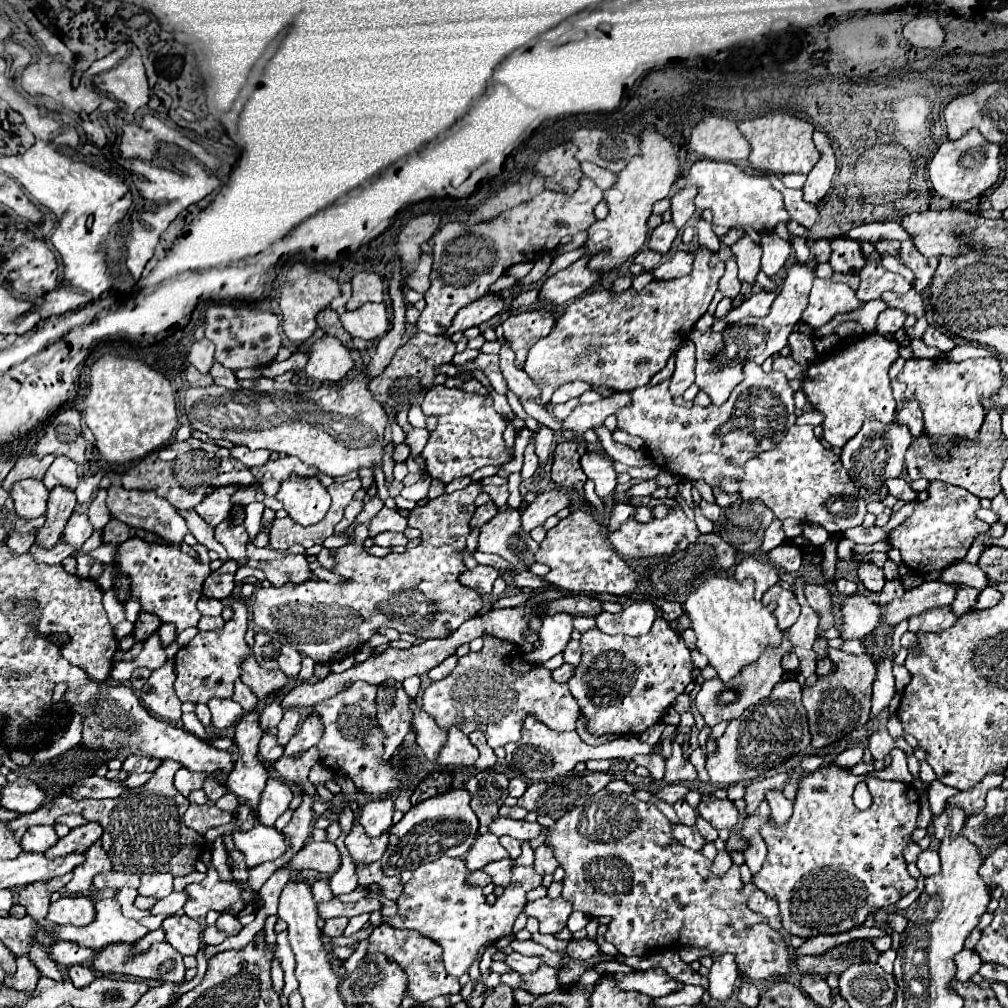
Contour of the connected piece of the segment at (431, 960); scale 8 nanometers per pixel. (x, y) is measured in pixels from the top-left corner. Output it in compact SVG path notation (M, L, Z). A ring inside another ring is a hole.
M380 925L378 929L372 931L370 935L370 947L368 953L386 953L386 957L390 957L390 961L400 963L406 973L408 973L408 995L412 995L416 1001L426 1003L428 999L434 999L438 995L454 995L460 993L460 983L456 977L448 975L442 963L442 947L426 937L422 937L420 933L414 931L400 931L400 929L390 929L388 925Z

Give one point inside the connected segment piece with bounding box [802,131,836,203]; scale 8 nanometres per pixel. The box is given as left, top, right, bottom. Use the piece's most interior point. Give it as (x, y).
(819, 180)

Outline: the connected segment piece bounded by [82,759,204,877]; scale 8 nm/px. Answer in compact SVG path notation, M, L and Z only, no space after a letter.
M166 759L142 787L128 789L116 799L86 799L82 815L88 821L102 825L102 847L116 871L134 875L160 871L172 873L174 877L194 871L194 861L204 849L204 839L188 829L182 821L190 801L180 795L172 783L172 777L178 769L180 765L176 761Z

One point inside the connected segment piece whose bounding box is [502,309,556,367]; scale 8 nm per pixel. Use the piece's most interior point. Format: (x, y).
(522, 329)

